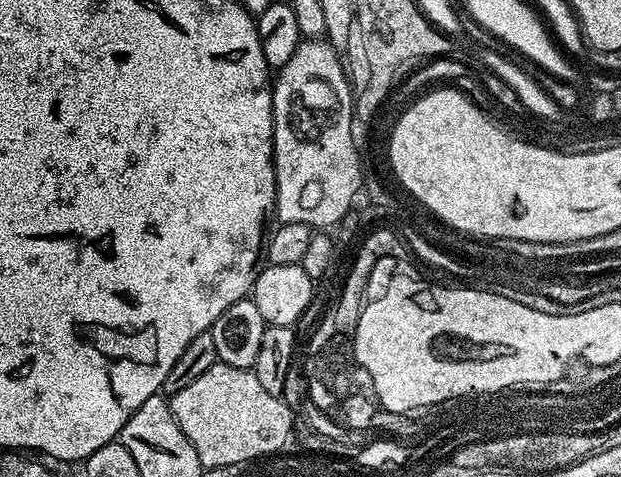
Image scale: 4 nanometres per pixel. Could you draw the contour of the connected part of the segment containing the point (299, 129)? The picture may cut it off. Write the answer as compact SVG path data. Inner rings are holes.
M303 39L290 56L289 63L278 70L271 94L275 144L274 216L279 216L279 225L305 223L312 227L335 227L351 210L353 194L365 176L365 169L359 166L359 153L355 150L355 133L351 130L353 100L348 70L327 39Z

